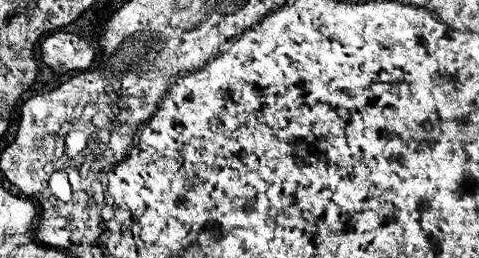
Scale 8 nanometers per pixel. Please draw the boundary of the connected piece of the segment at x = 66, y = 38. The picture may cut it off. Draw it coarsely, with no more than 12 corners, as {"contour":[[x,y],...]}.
{"contour":[[53,32],[43,62],[63,74],[89,70],[97,48],[83,36]]}

